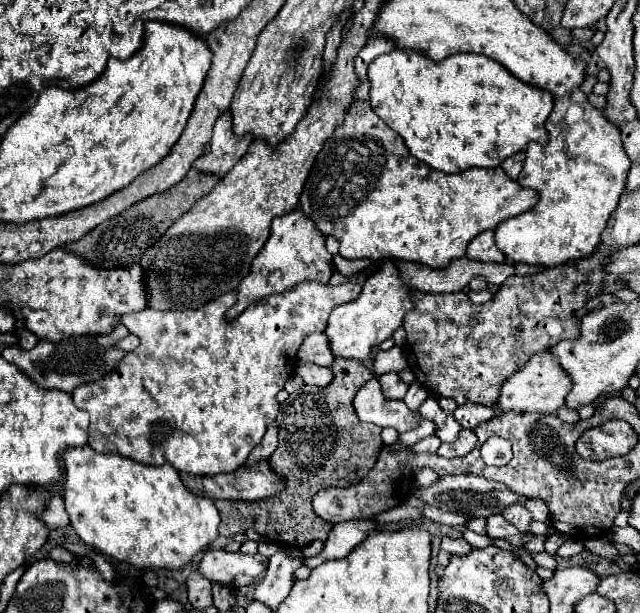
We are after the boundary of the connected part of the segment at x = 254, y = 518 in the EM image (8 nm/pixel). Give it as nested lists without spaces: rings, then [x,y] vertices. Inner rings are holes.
[[[335,359],[331,369],[335,377],[327,387],[303,385],[279,409],[275,421],[279,427],[279,445],[269,457],[269,467],[283,481],[285,489],[259,501],[215,501],[221,515],[219,535],[235,537],[253,529],[261,539],[291,549],[303,549],[317,539],[327,539],[333,525],[315,517],[311,509],[313,495],[327,487],[357,485],[375,465],[383,449],[381,427],[359,421],[351,405],[361,385],[375,377],[373,371],[361,361],[351,359]]]

